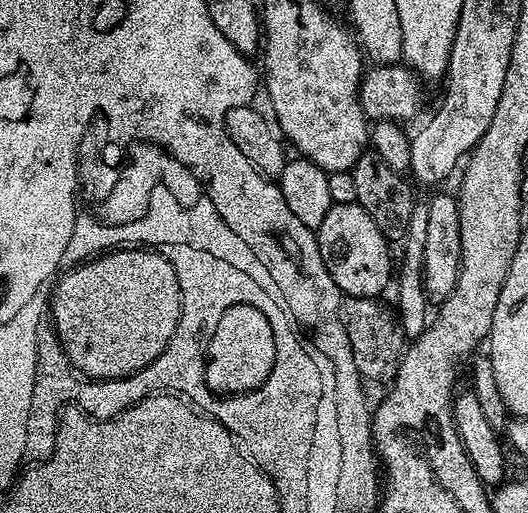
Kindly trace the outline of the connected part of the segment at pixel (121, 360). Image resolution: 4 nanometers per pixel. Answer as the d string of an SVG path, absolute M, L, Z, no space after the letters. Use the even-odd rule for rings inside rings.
M161 252L147 258L128 254L104 261L92 259L66 271L57 277L48 311L62 349L83 377L123 380L147 368L166 349L180 322L182 295L176 270ZM104 272L114 278L112 302L108 302L104 282L98 282Z

